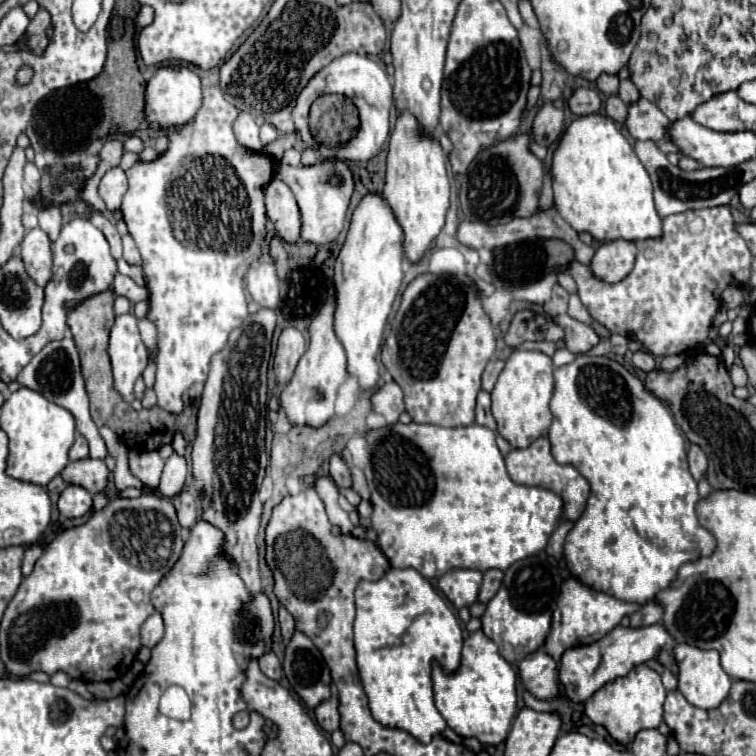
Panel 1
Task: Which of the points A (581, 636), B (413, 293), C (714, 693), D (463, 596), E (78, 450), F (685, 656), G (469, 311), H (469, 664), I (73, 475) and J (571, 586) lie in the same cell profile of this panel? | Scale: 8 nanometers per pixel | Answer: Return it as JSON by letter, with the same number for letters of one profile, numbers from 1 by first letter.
{"A":1,"B":2,"C":3,"D":4,"E":5,"F":3,"G":2,"H":6,"I":7,"J":1}

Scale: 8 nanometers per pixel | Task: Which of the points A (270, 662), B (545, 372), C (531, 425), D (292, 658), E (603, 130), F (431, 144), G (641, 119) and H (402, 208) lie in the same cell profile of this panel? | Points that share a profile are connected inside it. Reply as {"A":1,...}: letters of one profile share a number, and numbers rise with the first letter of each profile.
{"A":1,"B":2,"C":2,"D":3,"E":4,"F":5,"G":6,"H":5}

